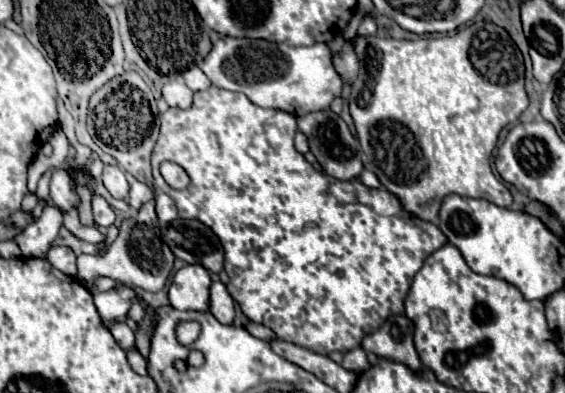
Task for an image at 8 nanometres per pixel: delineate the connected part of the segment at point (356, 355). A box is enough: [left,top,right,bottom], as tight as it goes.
[342,348,370,374]

